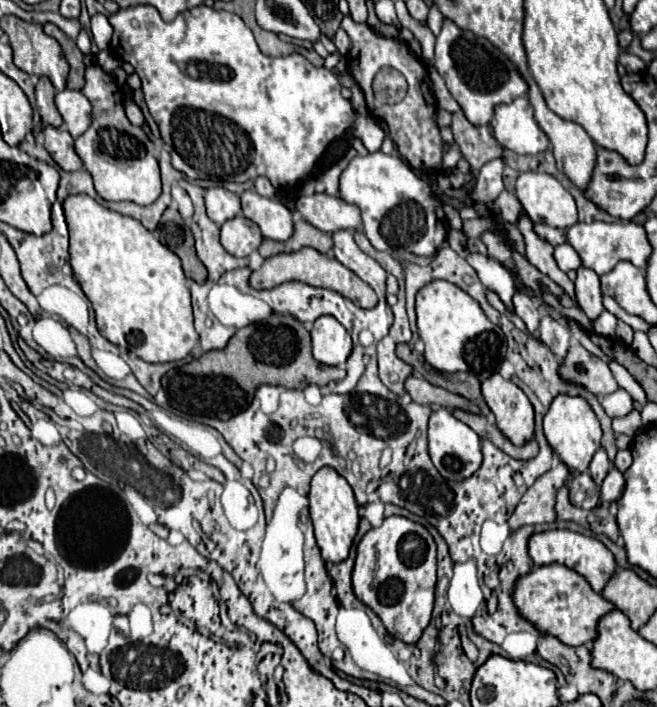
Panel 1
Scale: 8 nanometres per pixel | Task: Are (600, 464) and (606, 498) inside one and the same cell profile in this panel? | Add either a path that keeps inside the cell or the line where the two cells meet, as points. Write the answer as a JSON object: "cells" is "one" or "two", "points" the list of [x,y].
{"cells":"two","points":[[600,485],[603,483],[605,476],[607,476],[607,472],[610,472],[610,469],[612,468],[613,464]]}

